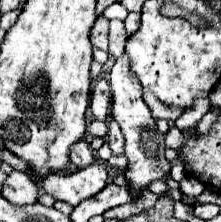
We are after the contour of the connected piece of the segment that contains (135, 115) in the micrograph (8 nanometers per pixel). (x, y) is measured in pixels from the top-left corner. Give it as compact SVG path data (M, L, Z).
M120 56L116 60L116 64L110 70L108 82L110 82L110 112L116 118L116 122L120 124L122 134L126 138L124 154L128 158L128 166L124 170L124 176L128 180L130 192L134 192L132 202L140 202L142 194L148 190L150 182L154 182L154 180L164 180L168 184L168 188L178 188L178 182L174 182L174 178L170 176L170 162L164 156L164 150L166 150L164 148L164 134L158 132L156 122L150 116L150 110L142 100L140 82L130 74L126 56Z

